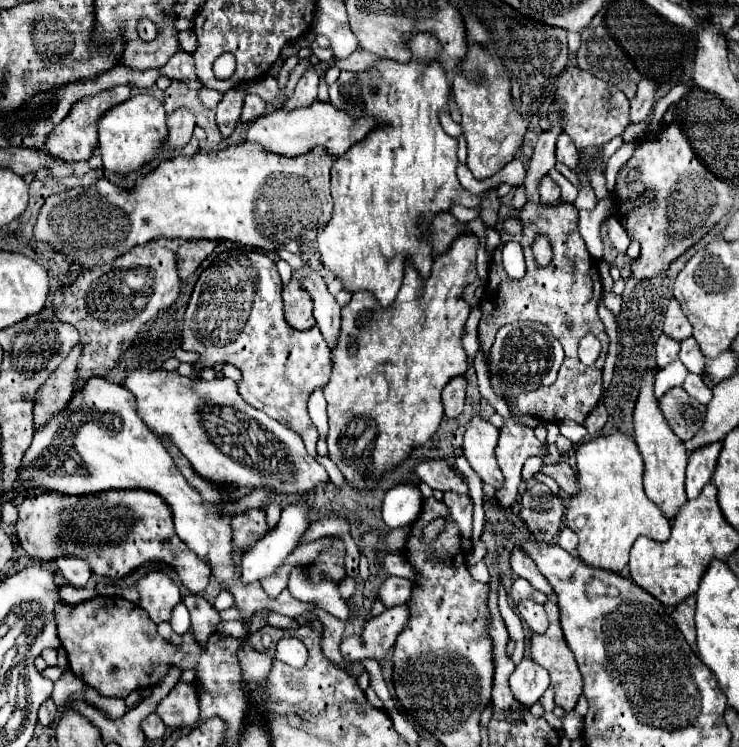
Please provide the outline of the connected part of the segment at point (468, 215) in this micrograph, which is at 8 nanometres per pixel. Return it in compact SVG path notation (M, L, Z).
M454 205L450 209L450 213L452 213L459 221L466 223L476 219L479 216L480 208L477 207L470 209L461 205Z

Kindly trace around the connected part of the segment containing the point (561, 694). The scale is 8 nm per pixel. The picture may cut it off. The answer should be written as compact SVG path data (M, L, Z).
M546 601L546 613L548 613L548 619L550 619L550 627L546 633L542 635L534 635L530 645L532 645L532 659L544 667L548 673L550 673L550 687L554 687L556 691L556 705L564 709L564 713L572 711L582 695L582 675L578 671L578 665L574 661L574 655L570 651L570 647L566 645L566 639L562 635L562 627L560 627L560 617L558 617L558 607L556 603L552 601Z

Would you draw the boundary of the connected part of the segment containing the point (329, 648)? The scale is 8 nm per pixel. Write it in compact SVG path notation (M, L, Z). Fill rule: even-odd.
M318 608L313 610L312 613L324 625L324 635L322 635L322 651L324 651L324 655L328 655L328 659L334 661L340 669L344 669L342 655L340 655L340 649L338 647L342 643L342 633L344 633L346 623L344 621L338 621L330 613L326 613L324 609Z

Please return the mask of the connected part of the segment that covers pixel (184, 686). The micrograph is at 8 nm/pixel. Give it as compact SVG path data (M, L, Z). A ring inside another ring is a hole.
M178 681L174 689L158 703L156 715L172 729L192 727L198 721L198 699L194 683Z

